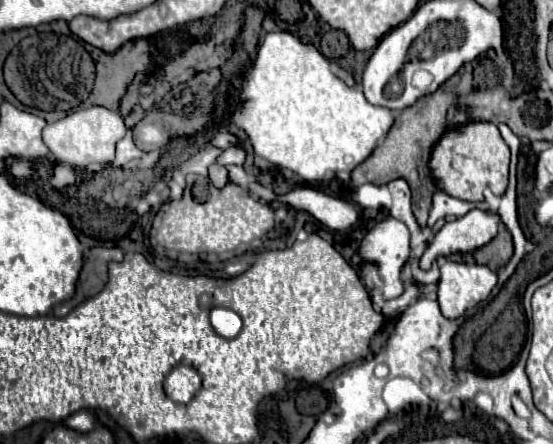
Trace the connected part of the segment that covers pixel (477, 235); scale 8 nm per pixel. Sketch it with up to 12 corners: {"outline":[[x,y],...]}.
{"outline":[[470,210],[446,222],[420,258],[470,252],[498,234],[498,214]]}

